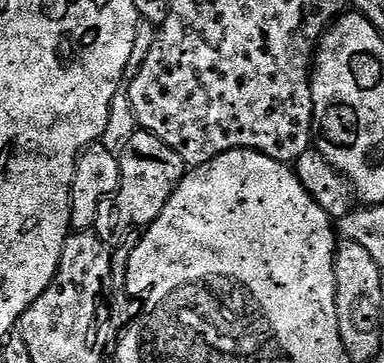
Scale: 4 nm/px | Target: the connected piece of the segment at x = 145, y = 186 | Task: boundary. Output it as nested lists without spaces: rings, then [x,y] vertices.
[[[135,130],[132,138],[117,153],[118,165],[120,166],[120,186],[113,197],[114,209],[103,206],[94,223],[93,231],[97,232],[100,239],[111,246],[117,246],[133,228],[145,230],[149,228],[156,218],[168,206],[168,198],[180,186],[180,182],[186,177],[188,166],[172,146],[160,142],[150,132]]]

